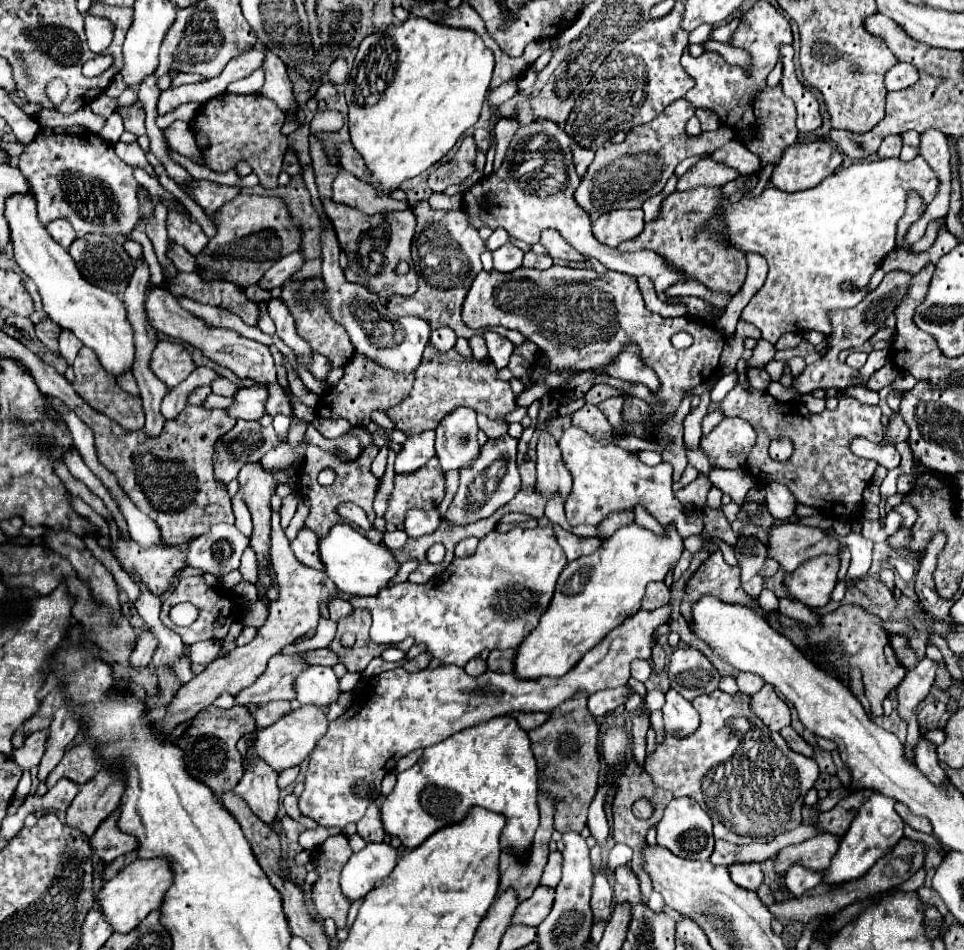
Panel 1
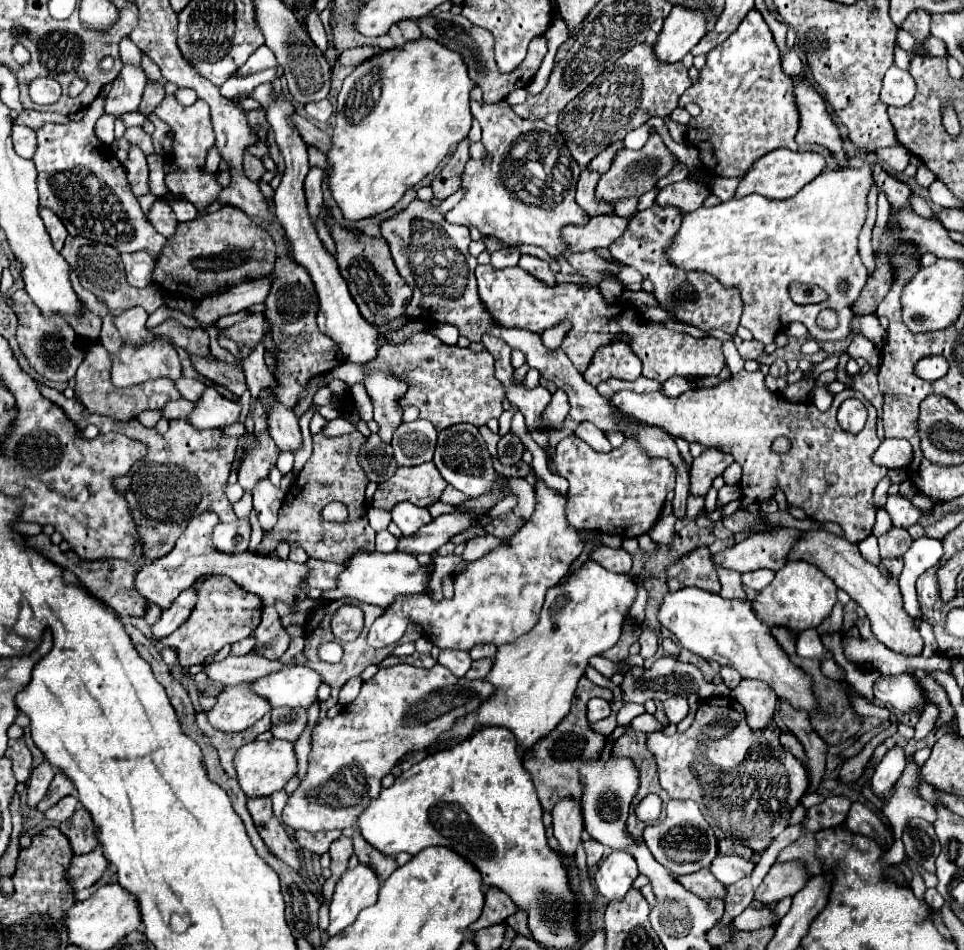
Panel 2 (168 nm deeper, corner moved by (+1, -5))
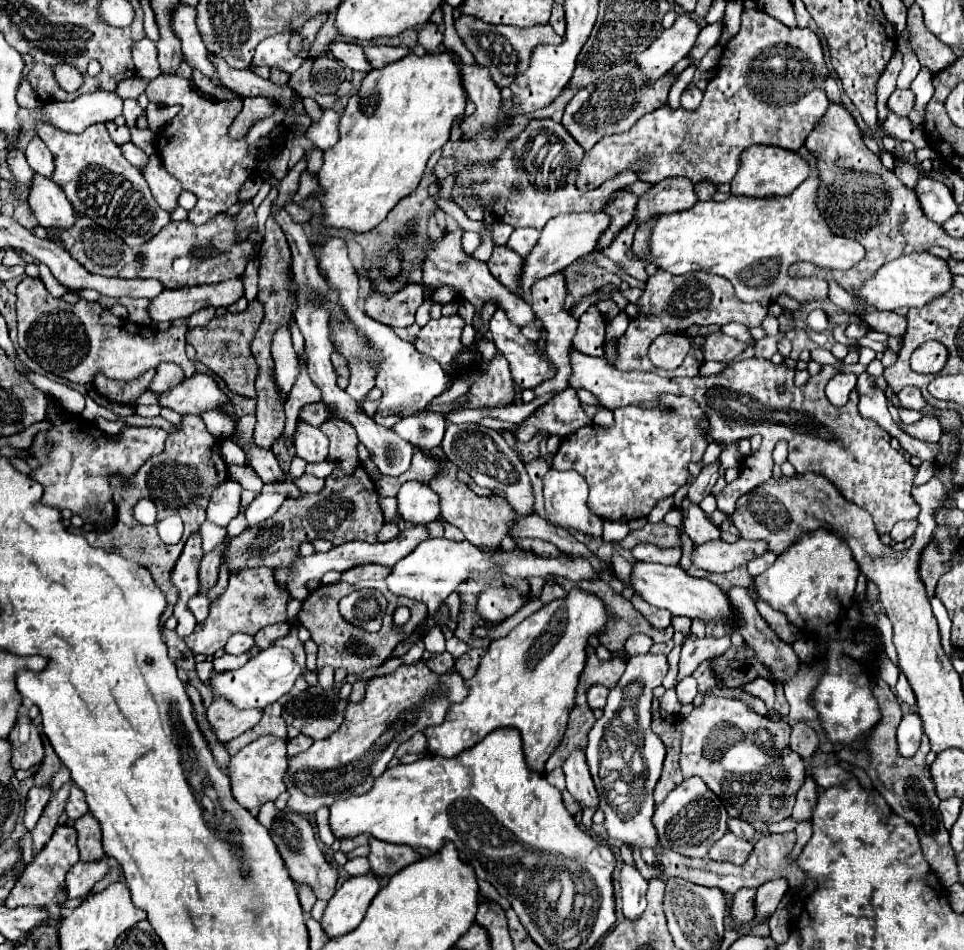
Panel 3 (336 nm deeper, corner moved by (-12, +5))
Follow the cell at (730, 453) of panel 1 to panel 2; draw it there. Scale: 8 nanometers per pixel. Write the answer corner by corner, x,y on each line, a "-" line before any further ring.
707,448
691,464
691,494
707,494
711,482
723,474
725,468
733,464
733,456
717,448

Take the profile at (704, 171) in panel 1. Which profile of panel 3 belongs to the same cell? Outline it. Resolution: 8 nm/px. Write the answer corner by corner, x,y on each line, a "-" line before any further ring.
664,178
642,194
636,206
636,224
648,222
652,216
682,212
698,202
694,184
686,178

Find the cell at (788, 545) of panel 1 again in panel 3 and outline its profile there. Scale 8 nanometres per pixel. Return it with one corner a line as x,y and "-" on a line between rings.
712,540
702,546
696,546
692,552
692,564
700,570
706,570
710,574
730,572
736,566
742,566
750,562
752,558
764,554
768,548
764,542
752,542
752,540
736,540
734,544

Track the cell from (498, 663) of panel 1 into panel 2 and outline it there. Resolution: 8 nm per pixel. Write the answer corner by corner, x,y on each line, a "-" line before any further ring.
483,658
483,660
477,660
473,662
471,670
465,674
465,678
469,680
475,680
475,678
485,678
489,674
489,670
493,668
493,658

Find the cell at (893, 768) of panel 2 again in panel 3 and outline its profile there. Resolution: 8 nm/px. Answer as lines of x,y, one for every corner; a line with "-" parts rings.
910,712
902,718
898,726
898,748
902,756
914,756
920,744
924,730
922,730
922,720
916,712

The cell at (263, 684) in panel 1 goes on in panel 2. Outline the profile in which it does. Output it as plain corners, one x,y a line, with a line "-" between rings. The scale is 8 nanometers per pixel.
241,682
221,690
217,704
207,712
207,718
223,732
241,732
267,712
271,712
269,702
257,698
257,694
249,690
249,682

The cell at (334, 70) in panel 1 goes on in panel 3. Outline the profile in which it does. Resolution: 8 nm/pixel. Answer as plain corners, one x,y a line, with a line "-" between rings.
366,46
364,52
366,52
366,56
368,56
368,60
370,60
370,64
374,68
384,68
386,64
404,58
410,52
410,48
402,48
402,46
398,46
398,48
390,48
390,46

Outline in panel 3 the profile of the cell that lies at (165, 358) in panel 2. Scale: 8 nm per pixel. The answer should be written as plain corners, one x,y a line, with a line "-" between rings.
26,276
18,286
16,286
16,316
18,316
18,344
24,348
24,352
38,362
46,372
62,376
74,384
90,384
98,374
104,374
106,378
112,380
134,380
140,374
144,374
148,368
156,368
160,362
176,362
184,374
190,378
196,370
194,364
186,356
186,330
188,322
186,320
176,320
168,330
152,330
140,324
130,324
124,318
110,316
108,310
98,308
98,302
88,302
88,300
78,300
76,304
68,304
62,298
52,298
48,290
44,288
40,278
30,278

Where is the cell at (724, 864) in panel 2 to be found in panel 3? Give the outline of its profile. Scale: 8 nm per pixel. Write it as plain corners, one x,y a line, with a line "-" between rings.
726,830
726,836
712,844
708,858
716,862
732,862
732,864
744,864
748,854
752,850
752,844
734,836
730,830

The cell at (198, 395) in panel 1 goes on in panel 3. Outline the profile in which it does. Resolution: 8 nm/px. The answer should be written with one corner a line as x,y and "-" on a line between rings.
154,370
150,372
144,372
140,378
136,380
130,380
130,382
116,382
116,380
110,380
106,376
96,376
94,380
94,388
106,396
108,400
116,402
116,404
134,404
134,400
146,392
150,380
154,376

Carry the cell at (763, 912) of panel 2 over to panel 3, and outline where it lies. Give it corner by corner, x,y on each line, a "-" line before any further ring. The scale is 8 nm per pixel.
742,888
732,896
732,906
730,906
730,918
736,924
750,922
754,918
754,894
756,890
752,888

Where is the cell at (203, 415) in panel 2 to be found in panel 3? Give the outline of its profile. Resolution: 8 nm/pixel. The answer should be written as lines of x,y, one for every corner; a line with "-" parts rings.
194,374
168,392
158,394
158,406
178,414
202,414
216,410
218,404
228,404
226,394
206,374

